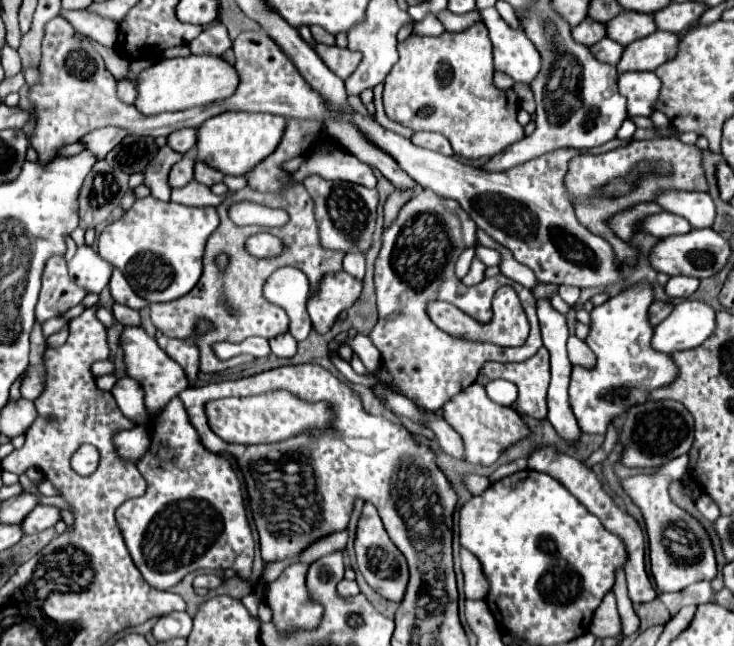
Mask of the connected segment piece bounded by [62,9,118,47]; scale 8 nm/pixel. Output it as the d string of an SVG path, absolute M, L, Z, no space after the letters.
M88 9L84 11L62 11L62 17L72 23L82 35L98 41L104 47L114 47L118 37L118 25L112 19L106 19Z

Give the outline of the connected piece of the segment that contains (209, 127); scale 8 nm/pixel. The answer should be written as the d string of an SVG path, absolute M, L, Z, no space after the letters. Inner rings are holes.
M230 111L208 119L198 129L196 155L202 163L210 163L218 167L224 175L246 175L260 161L274 153L278 143L282 141L286 129L286 119L270 113L246 113L246 111Z

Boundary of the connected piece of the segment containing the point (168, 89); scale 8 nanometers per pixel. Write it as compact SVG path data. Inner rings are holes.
M188 55L188 57L164 59L140 73L136 83L138 89L136 109L144 115L158 115L166 111L184 111L194 105L208 105L230 97L236 91L238 83L240 83L238 71L222 57Z

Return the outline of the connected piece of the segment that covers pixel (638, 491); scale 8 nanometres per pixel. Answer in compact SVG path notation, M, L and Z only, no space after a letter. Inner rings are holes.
M687 454L672 459L666 463L660 471L652 475L636 475L630 479L624 479L624 489L632 497L632 501L642 509L646 519L646 531L650 541L650 563L652 563L652 575L660 592L678 592L684 587L696 583L696 581L712 581L716 577L716 555L712 547L712 539L704 525L688 515L684 509L680 509L668 495L668 483L677 480L679 475L688 479Z

